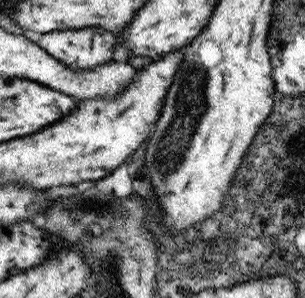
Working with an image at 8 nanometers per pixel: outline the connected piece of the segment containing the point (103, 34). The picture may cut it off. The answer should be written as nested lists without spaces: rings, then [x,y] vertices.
[[[95,27],[44,33],[39,47],[71,69],[95,69],[113,60],[118,36]]]

